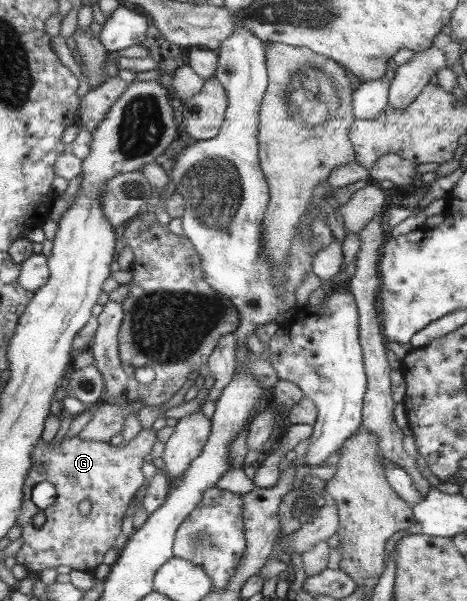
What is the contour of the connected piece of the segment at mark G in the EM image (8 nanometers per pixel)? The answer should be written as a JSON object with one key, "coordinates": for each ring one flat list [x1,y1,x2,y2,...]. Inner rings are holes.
{"coordinates":[[142,428,131,440,117,445,83,440,77,435,55,444,39,439,32,452,32,465,23,489,21,515,17,519,25,544,17,552,16,564,36,574,63,565,91,575,101,564,103,554,113,546,113,540,119,536,121,518,125,516,133,494,143,484,139,468,153,442,155,432,152,428],[43,480,53,484,56,498,46,509,39,509,31,500,31,492,37,482],[81,500,88,500,90,504,85,515,77,509],[39,512,44,512,46,521,41,526,35,526,33,518]]}

